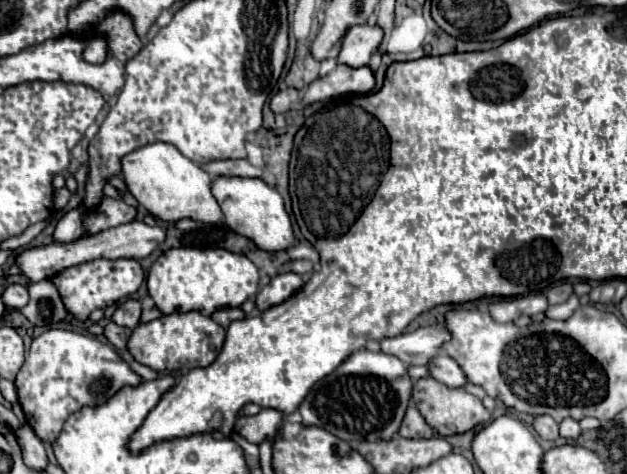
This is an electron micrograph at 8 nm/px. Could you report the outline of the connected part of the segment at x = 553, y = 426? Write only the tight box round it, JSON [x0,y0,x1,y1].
[532,415,558,439]

